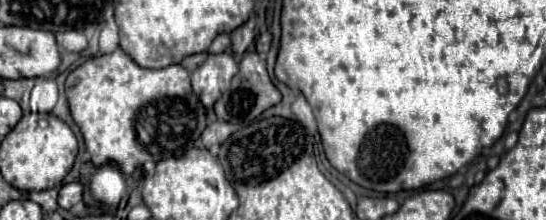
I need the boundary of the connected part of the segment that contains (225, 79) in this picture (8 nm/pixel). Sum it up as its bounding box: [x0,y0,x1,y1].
[191,53,239,107]

